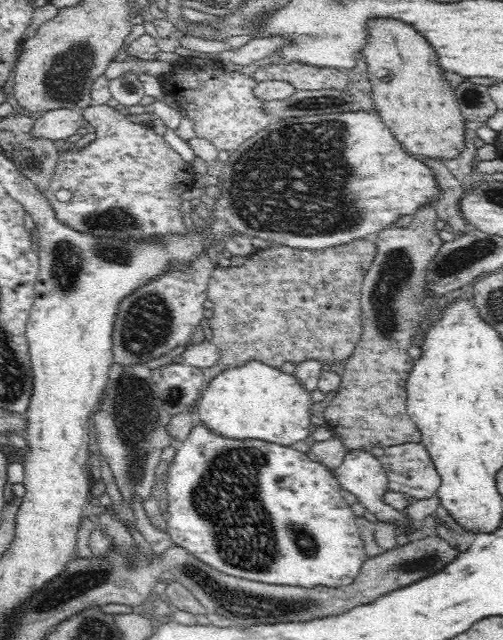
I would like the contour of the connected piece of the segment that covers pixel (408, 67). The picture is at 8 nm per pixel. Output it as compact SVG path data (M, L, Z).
M374 21L359 59L371 84L374 109L402 151L424 161L450 160L460 155L465 148L464 118L426 41L402 22Z

